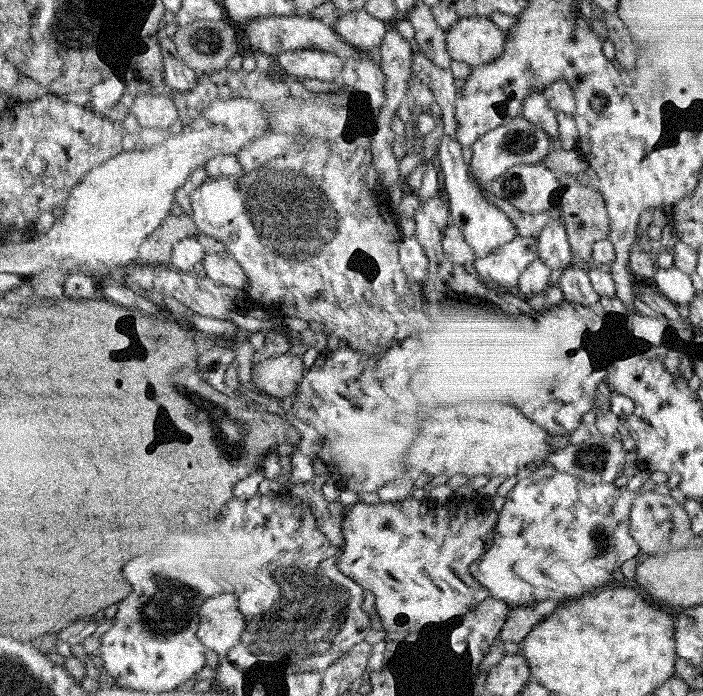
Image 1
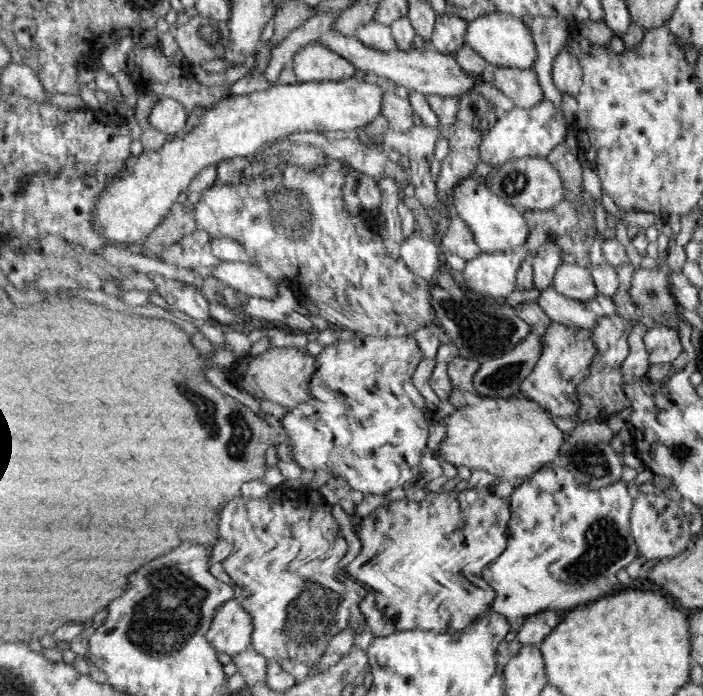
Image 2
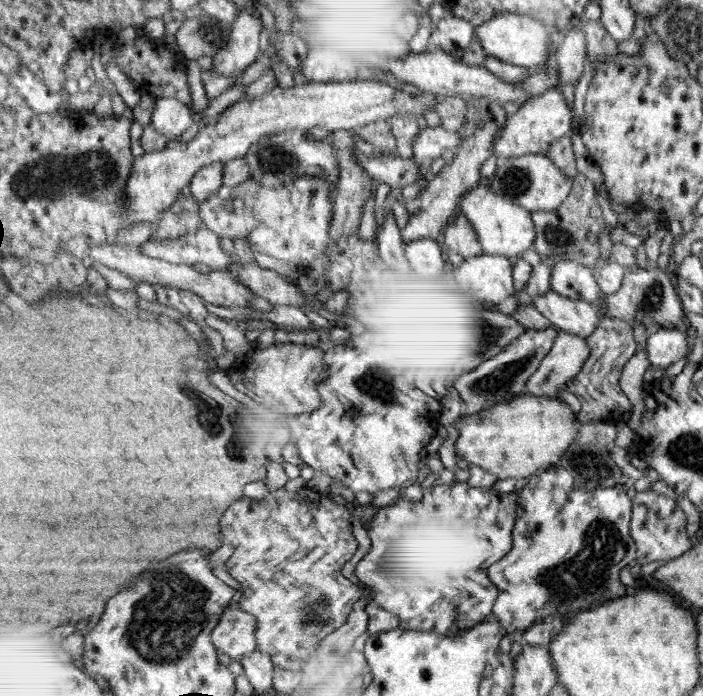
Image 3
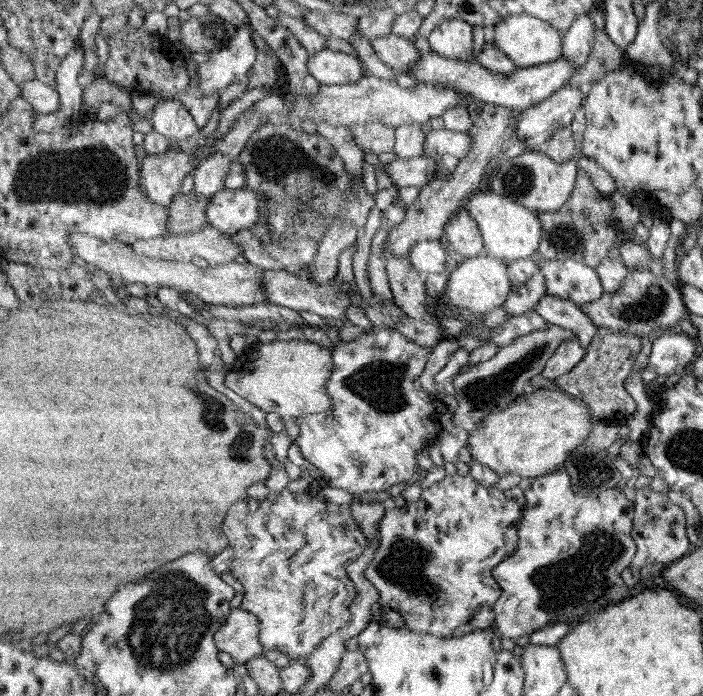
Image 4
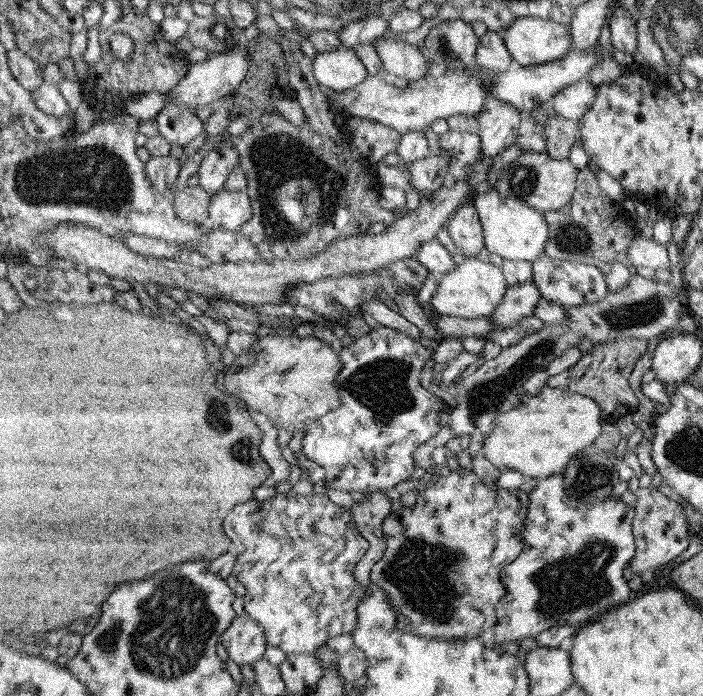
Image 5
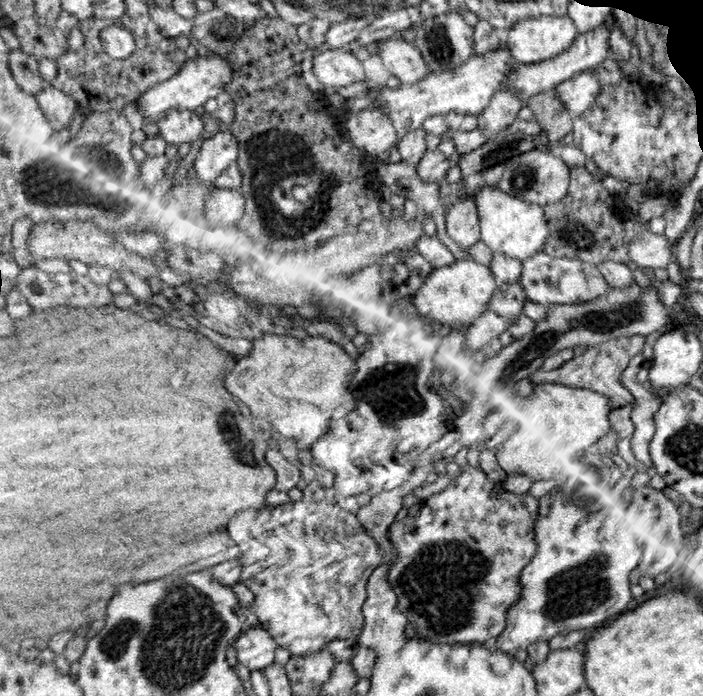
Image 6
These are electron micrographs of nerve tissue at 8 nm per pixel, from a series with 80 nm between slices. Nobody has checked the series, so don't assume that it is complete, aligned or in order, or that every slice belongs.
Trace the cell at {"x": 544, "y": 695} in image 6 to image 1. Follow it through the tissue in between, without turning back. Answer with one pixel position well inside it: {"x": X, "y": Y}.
{"x": 506, "y": 681}

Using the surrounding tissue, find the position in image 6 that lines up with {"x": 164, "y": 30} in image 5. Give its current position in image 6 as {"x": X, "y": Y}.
{"x": 158, "y": 26}

